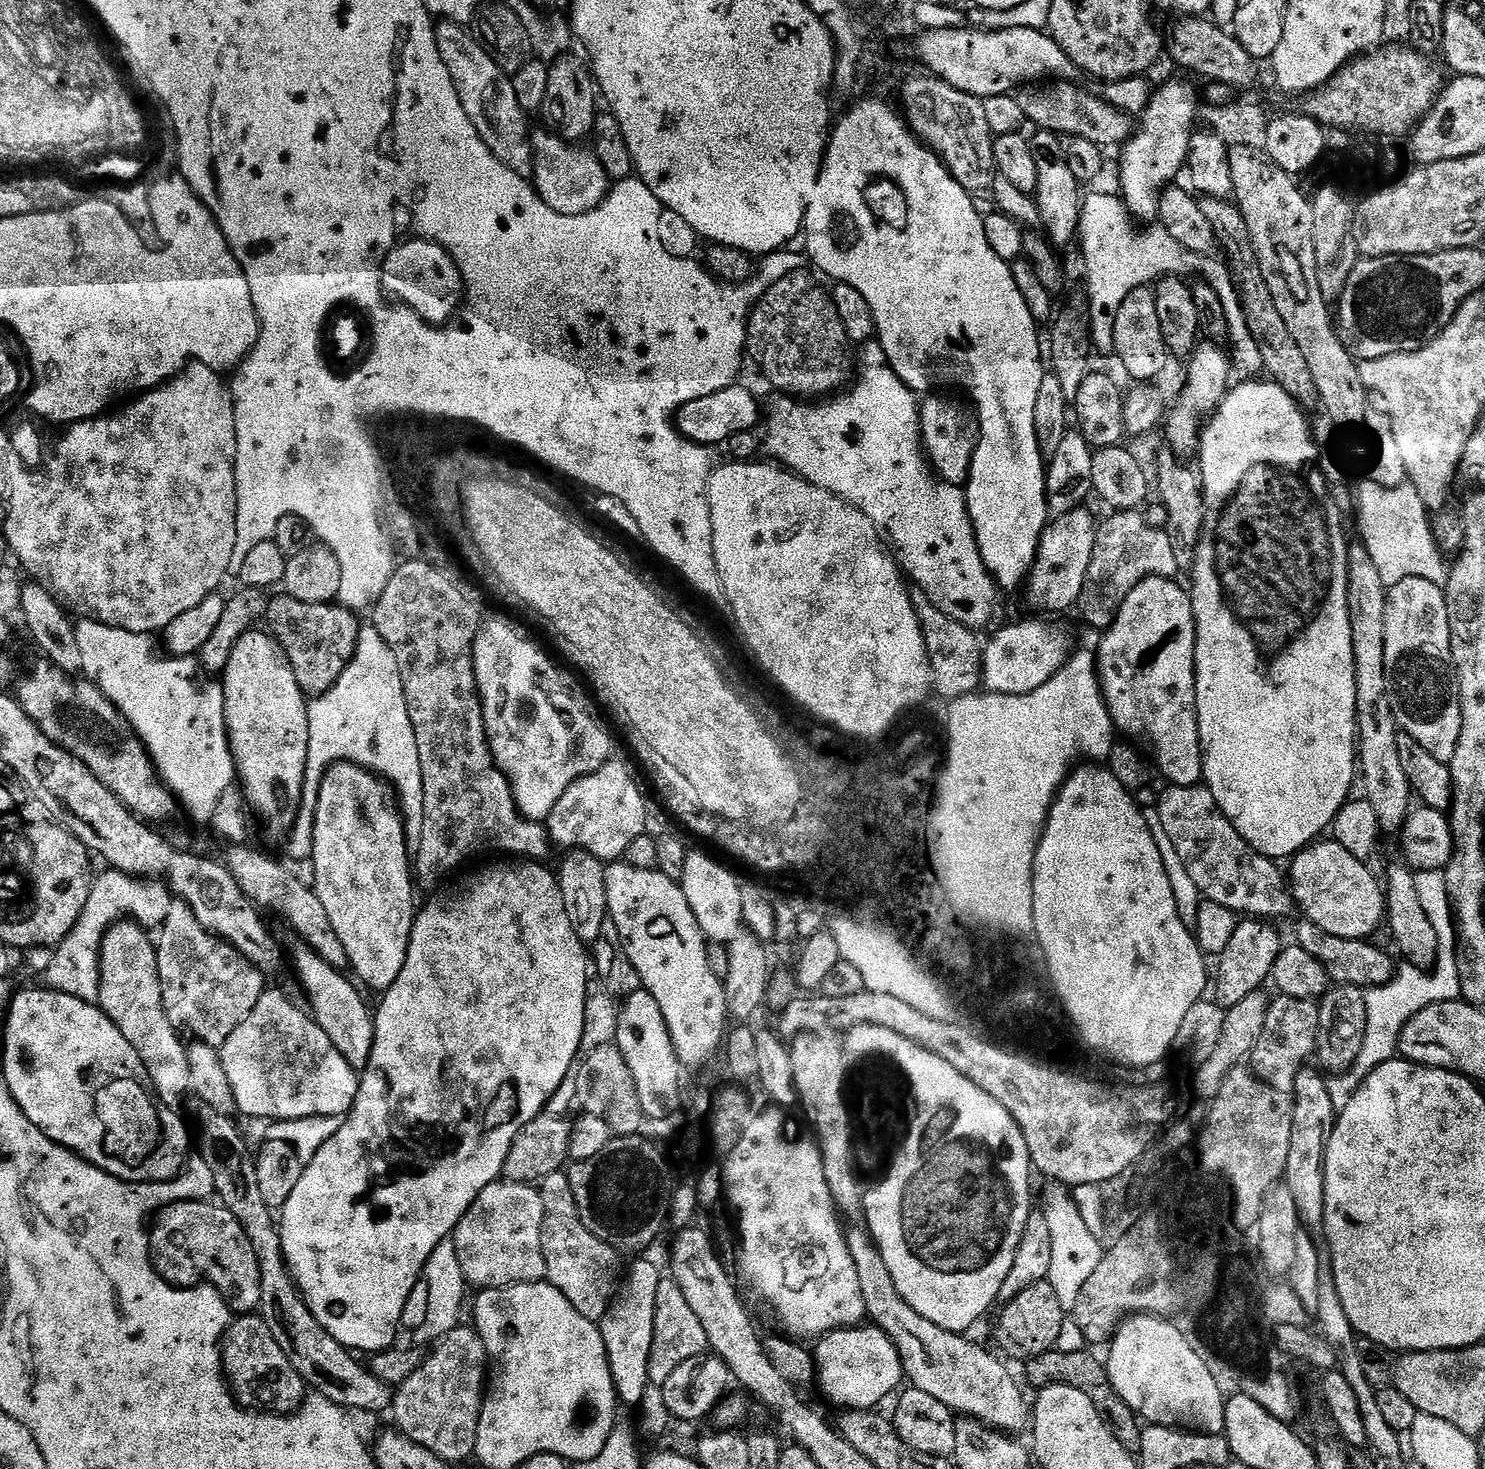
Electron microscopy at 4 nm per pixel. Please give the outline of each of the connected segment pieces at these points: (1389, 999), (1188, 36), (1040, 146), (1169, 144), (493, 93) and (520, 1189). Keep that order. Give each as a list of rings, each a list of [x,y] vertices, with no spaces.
[[[1438,960],[1436,967],[1426,975],[1426,980],[1422,978],[1420,971],[1416,976],[1402,976],[1399,973],[1393,975],[1393,979],[1388,983],[1380,986],[1374,984],[1367,987],[1360,996],[1362,1013],[1365,1018],[1365,1037],[1362,1041],[1360,1053],[1356,1056],[1355,1062],[1343,1077],[1346,1089],[1350,1090],[1361,1085],[1373,1068],[1378,1067],[1380,1063],[1385,1061],[1387,1053],[1380,1052],[1382,1044],[1383,1032],[1392,1029],[1392,1031],[1404,1020],[1408,1015],[1416,1013],[1426,1005],[1437,1004],[1439,1001],[1457,1000],[1460,997],[1458,981],[1454,976],[1445,969],[1444,964]]]
[[[1180,18],[1175,22],[1177,24],[1173,26],[1172,33],[1166,36],[1166,56],[1169,56],[1178,67],[1201,76],[1204,82],[1225,84],[1233,90],[1248,88],[1255,82],[1257,61],[1243,49],[1231,31],[1225,30],[1208,18]]]
[[[1039,129],[1034,132],[1034,136],[1030,136],[1028,145],[1031,148],[1031,154],[1034,157],[1035,170],[1036,170],[1036,191],[1034,193],[1034,199],[1036,206],[1039,208],[1040,224],[1042,228],[1045,228],[1047,241],[1056,248],[1059,246],[1068,245],[1071,240],[1075,239],[1077,235],[1078,219],[1080,217],[1082,192],[1079,192],[1080,183],[1076,180],[1073,174],[1070,173],[1069,167],[1066,166],[1063,145],[1061,139],[1054,133],[1046,130]]]
[[[1172,80],[1169,84],[1164,84],[1160,89],[1153,91],[1148,98],[1148,104],[1144,111],[1139,113],[1138,123],[1135,125],[1131,136],[1124,141],[1120,152],[1120,190],[1119,195],[1122,197],[1129,213],[1137,221],[1152,222],[1157,219],[1160,210],[1160,194],[1168,185],[1173,183],[1172,180],[1176,175],[1181,175],[1182,169],[1188,163],[1188,147],[1194,135],[1194,127],[1192,123],[1198,120],[1198,106],[1196,108],[1196,96],[1198,100],[1198,92],[1195,92],[1188,84],[1183,84],[1180,80]]]
[[[442,20],[435,25],[434,31],[439,57],[442,58],[470,124],[503,165],[519,176],[529,175],[532,166],[532,145],[531,141],[526,139],[526,132],[524,136],[526,114],[523,108],[518,106],[516,99],[511,95],[501,94],[497,59],[479,39],[474,36],[473,39],[463,25]]]
[[[503,1178],[485,1183],[473,1195],[472,1204],[461,1220],[451,1229],[450,1239],[458,1254],[458,1266],[469,1285],[477,1284],[477,1289],[488,1290],[527,1277],[524,1275],[528,1272],[528,1236],[524,1227],[528,1224],[528,1207],[532,1204],[530,1189],[528,1184],[515,1184]]]

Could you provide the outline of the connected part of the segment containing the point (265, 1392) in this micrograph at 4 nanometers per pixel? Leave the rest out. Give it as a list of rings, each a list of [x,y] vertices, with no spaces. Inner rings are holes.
[[[240,1314],[237,1320],[227,1325],[224,1335],[220,1337],[220,1362],[224,1379],[237,1405],[248,1410],[259,1410],[264,1414],[287,1414],[295,1412],[304,1402],[306,1385],[304,1379],[294,1370],[294,1366],[284,1353],[284,1344],[278,1339],[275,1331],[263,1318],[256,1314]]]

